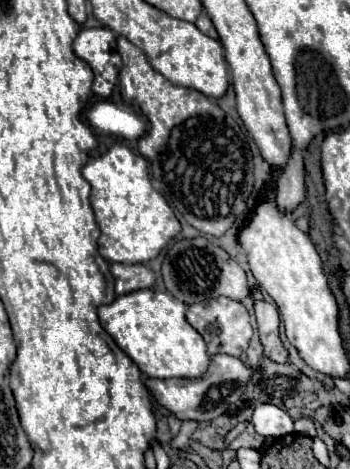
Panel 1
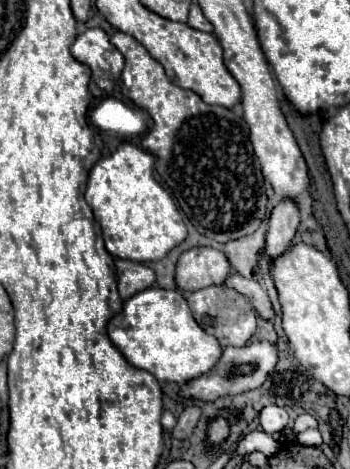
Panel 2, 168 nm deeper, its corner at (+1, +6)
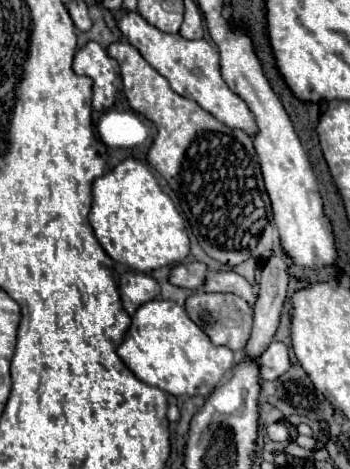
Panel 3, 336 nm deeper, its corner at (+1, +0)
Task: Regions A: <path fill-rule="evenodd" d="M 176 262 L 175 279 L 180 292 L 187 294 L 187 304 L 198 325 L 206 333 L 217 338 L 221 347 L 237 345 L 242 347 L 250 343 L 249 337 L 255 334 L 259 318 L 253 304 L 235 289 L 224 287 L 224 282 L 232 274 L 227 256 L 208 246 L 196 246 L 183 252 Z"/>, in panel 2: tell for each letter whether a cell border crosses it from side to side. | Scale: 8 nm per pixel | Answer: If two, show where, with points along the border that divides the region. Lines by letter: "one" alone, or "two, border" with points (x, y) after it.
A: two, border (223, 285), (204, 286), (186, 293)

